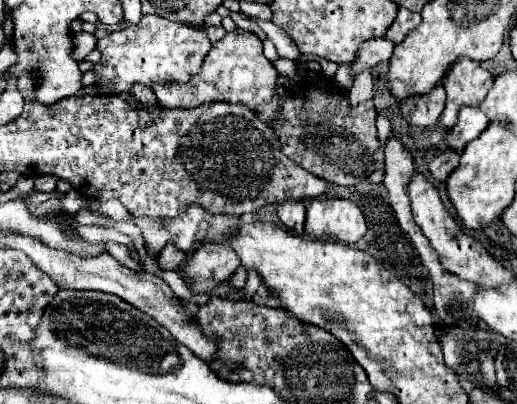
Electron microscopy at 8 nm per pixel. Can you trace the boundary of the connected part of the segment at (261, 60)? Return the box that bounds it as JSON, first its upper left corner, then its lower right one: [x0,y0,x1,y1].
[152,30,278,108]

